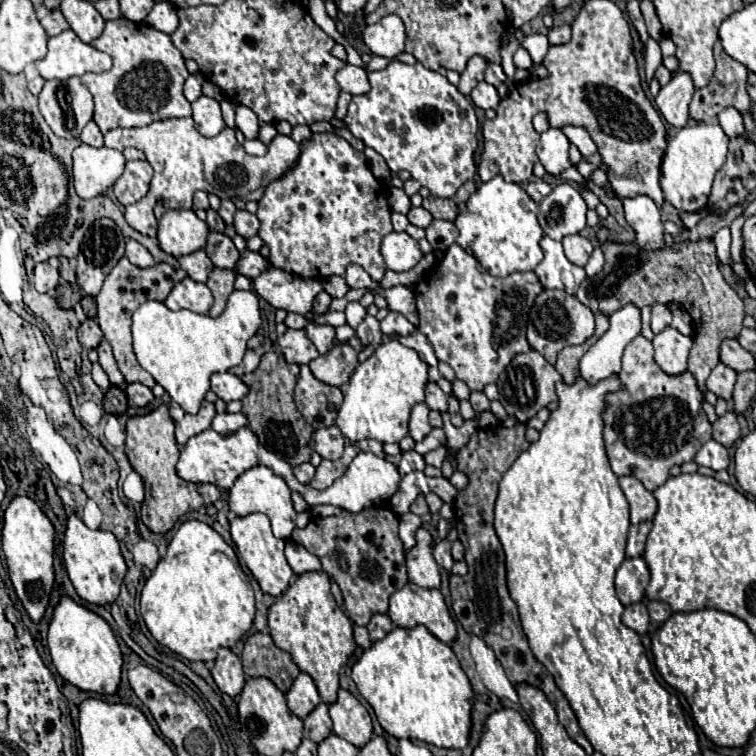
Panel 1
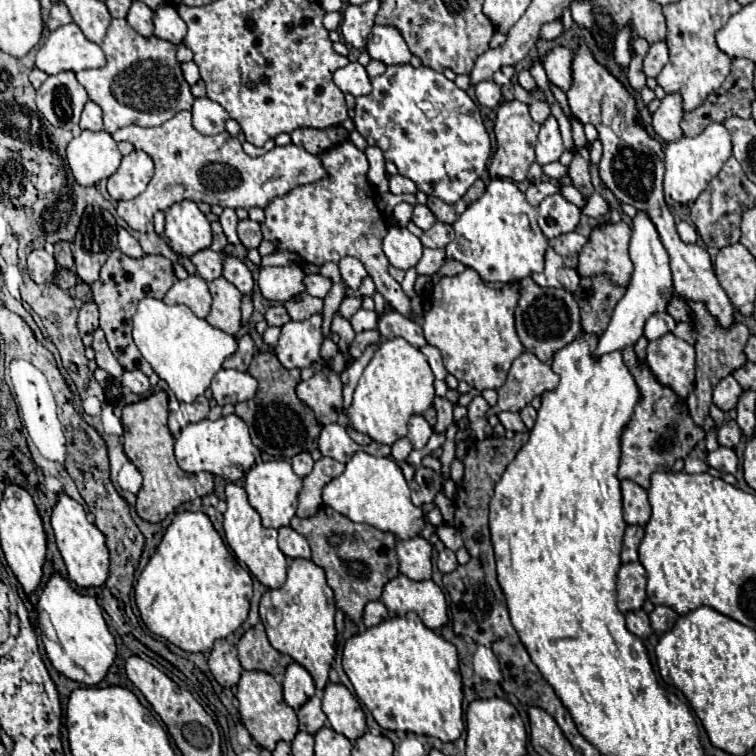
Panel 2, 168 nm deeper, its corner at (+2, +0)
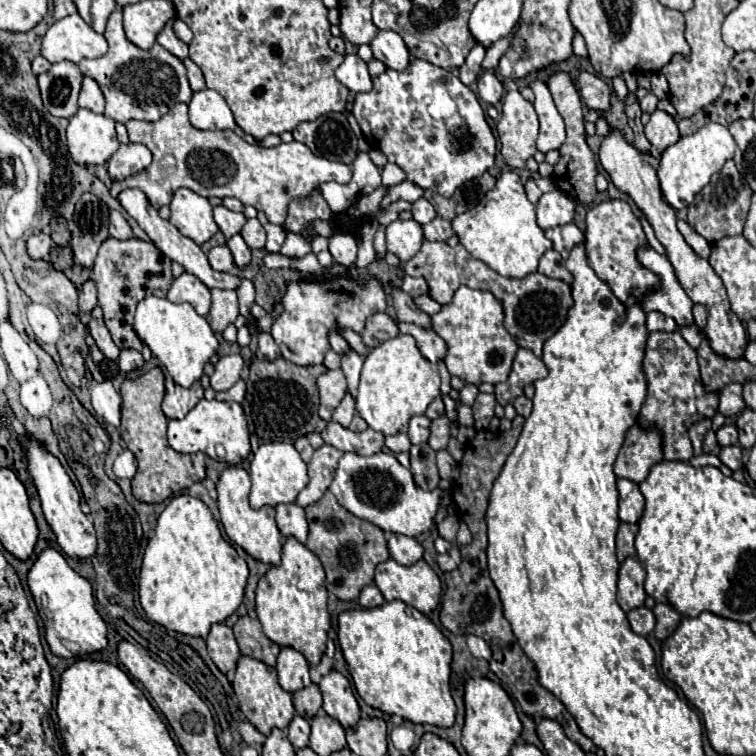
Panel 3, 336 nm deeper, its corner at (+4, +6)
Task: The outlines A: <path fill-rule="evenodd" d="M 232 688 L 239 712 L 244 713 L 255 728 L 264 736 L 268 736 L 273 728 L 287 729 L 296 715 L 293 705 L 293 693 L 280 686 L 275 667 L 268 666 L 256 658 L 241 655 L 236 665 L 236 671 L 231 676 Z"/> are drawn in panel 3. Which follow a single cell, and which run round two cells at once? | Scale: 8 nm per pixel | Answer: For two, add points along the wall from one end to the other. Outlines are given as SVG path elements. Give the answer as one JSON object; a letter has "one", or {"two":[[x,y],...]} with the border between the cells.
{"A":"one"}

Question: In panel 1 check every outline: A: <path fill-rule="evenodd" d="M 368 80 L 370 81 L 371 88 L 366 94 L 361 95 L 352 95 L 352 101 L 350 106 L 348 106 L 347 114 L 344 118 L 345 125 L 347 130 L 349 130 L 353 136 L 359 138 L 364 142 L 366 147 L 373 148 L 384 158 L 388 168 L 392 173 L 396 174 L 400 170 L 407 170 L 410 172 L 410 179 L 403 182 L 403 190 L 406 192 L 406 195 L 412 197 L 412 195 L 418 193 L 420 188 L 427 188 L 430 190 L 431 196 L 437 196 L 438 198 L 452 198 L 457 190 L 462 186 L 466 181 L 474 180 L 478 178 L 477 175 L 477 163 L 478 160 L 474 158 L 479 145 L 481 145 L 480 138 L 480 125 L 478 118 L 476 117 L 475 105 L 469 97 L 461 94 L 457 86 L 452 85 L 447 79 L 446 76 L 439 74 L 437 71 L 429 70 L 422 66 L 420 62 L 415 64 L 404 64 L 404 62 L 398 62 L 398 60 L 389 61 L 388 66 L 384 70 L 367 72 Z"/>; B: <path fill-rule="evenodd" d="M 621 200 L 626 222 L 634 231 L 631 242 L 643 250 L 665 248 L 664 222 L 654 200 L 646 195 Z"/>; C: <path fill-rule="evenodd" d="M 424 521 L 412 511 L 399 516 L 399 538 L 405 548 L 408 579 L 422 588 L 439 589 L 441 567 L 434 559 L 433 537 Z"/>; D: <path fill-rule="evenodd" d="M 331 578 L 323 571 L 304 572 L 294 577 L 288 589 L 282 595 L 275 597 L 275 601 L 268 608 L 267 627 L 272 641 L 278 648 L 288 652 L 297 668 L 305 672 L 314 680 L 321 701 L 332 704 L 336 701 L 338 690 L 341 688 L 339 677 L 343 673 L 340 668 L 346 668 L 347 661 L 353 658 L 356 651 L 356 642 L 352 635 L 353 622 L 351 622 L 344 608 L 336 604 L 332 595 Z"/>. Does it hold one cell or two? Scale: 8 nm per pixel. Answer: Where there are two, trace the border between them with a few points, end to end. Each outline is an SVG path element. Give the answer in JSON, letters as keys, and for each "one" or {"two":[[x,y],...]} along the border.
{"A":"one","B":"one","C":{"two":[[425,525],[414,534],[415,544],[405,551]]},"D":"one"}

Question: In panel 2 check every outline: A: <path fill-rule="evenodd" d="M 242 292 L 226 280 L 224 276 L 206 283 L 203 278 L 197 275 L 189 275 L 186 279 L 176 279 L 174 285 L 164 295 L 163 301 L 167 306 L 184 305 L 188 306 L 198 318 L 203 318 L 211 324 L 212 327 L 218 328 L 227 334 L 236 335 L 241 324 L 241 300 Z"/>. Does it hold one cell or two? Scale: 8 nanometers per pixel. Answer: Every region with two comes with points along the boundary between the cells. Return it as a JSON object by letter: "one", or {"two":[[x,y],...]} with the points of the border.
{"A":{"two":[[208,283],[212,300],[205,319]]}}

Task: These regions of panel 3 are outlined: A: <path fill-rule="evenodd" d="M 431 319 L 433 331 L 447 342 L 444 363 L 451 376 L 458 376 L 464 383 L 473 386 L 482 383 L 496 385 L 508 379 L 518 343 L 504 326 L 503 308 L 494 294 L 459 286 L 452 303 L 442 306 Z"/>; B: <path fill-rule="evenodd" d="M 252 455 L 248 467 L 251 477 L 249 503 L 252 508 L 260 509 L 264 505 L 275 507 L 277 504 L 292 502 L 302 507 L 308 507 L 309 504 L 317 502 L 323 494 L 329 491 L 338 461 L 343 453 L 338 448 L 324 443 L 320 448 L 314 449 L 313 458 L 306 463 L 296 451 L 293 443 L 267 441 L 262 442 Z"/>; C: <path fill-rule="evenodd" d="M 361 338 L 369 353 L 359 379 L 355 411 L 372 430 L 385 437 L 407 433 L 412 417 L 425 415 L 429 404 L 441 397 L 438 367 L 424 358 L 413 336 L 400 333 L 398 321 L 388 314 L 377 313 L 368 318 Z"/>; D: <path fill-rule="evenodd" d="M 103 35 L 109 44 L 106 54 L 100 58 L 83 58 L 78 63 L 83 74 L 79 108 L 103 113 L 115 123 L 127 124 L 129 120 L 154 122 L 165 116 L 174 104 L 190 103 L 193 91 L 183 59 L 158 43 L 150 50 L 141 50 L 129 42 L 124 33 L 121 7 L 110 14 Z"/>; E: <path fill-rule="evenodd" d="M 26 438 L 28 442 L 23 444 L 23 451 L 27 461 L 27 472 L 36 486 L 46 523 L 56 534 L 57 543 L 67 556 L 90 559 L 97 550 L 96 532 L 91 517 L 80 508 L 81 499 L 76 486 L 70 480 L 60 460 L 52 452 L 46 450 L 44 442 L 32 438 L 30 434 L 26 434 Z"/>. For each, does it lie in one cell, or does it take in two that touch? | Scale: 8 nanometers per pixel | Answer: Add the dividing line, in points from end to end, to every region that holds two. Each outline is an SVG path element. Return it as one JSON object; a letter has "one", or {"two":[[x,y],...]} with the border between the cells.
{"A":"one","B":{"two":[[307,463],[307,484],[297,494],[295,501]]},"C":{"two":[[399,333],[384,341],[369,349]]},"D":{"two":[[83,76],[89,75],[99,85],[104,97],[104,112]]},"E":"one"}

